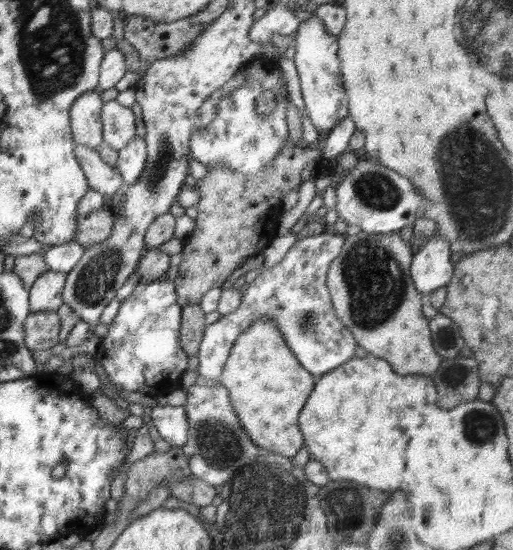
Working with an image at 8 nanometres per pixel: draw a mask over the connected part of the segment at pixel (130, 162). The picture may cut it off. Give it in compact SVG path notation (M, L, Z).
M135 135L125 148L118 151L118 160L115 164L116 170L123 178L124 187L137 183L141 171L145 169L145 160L147 160L145 139Z

